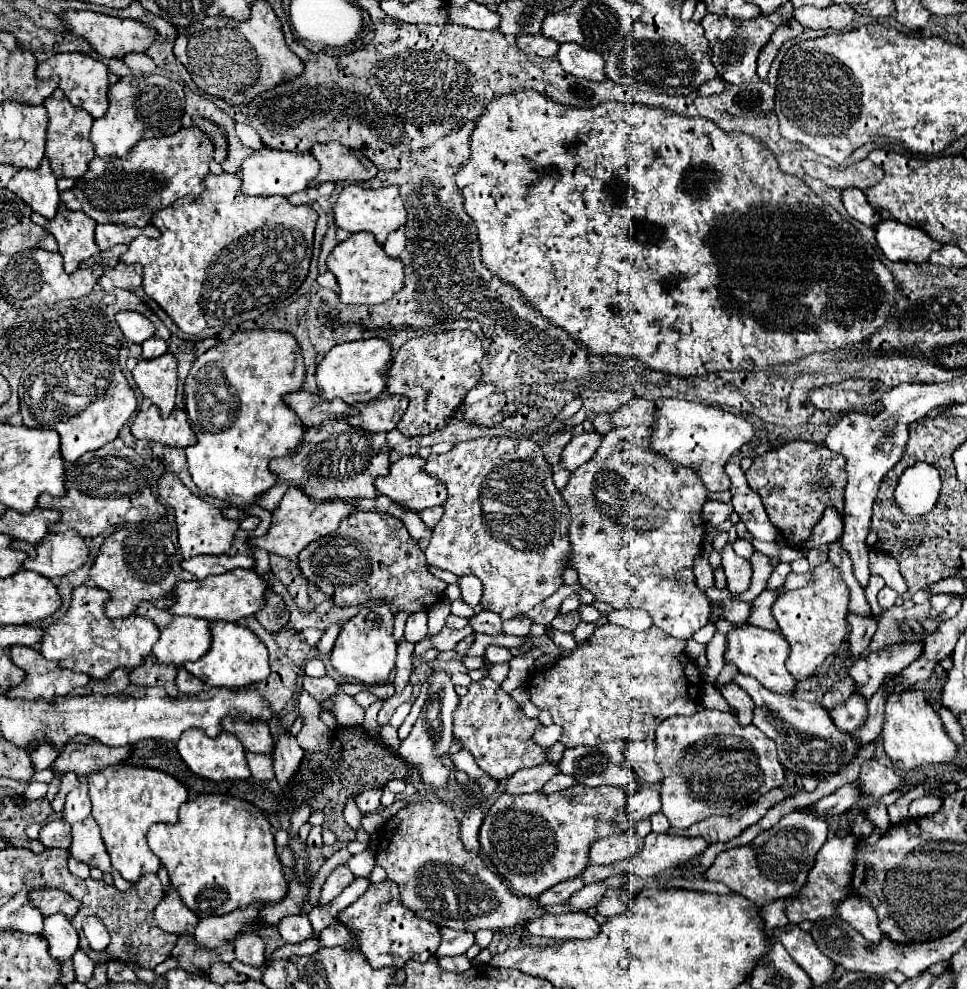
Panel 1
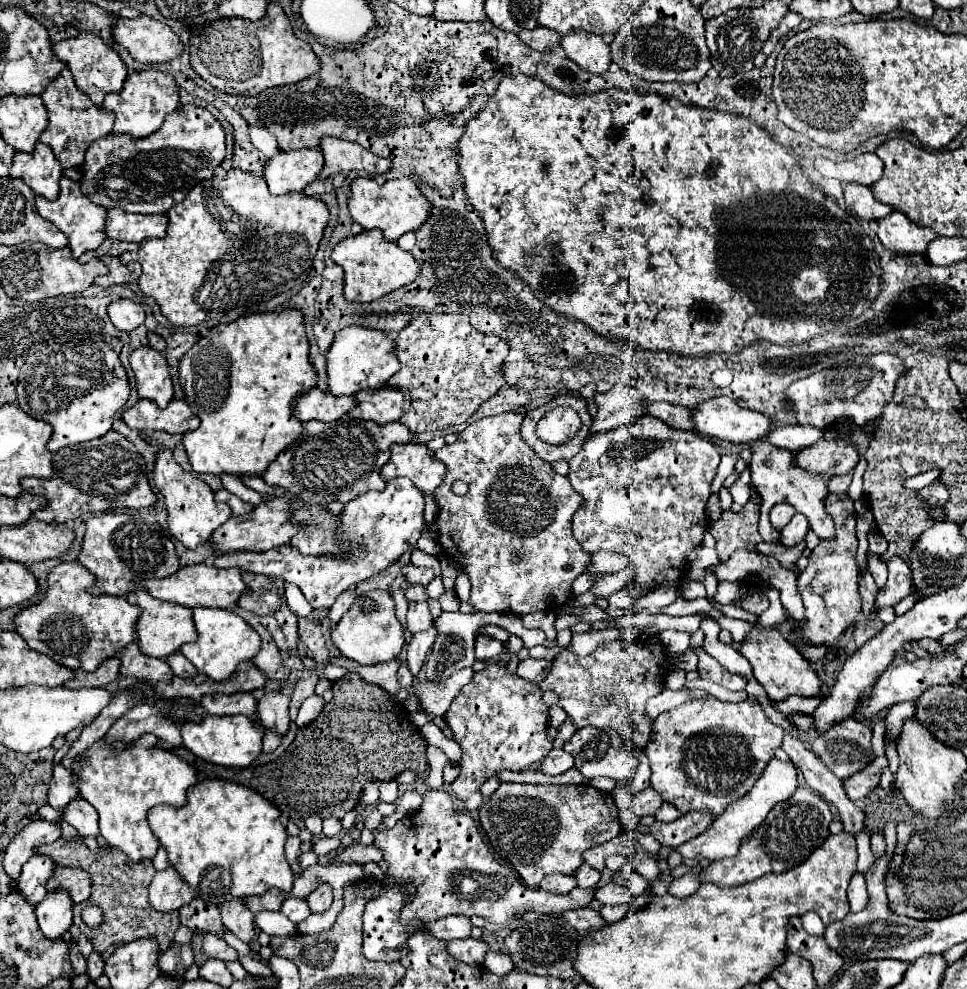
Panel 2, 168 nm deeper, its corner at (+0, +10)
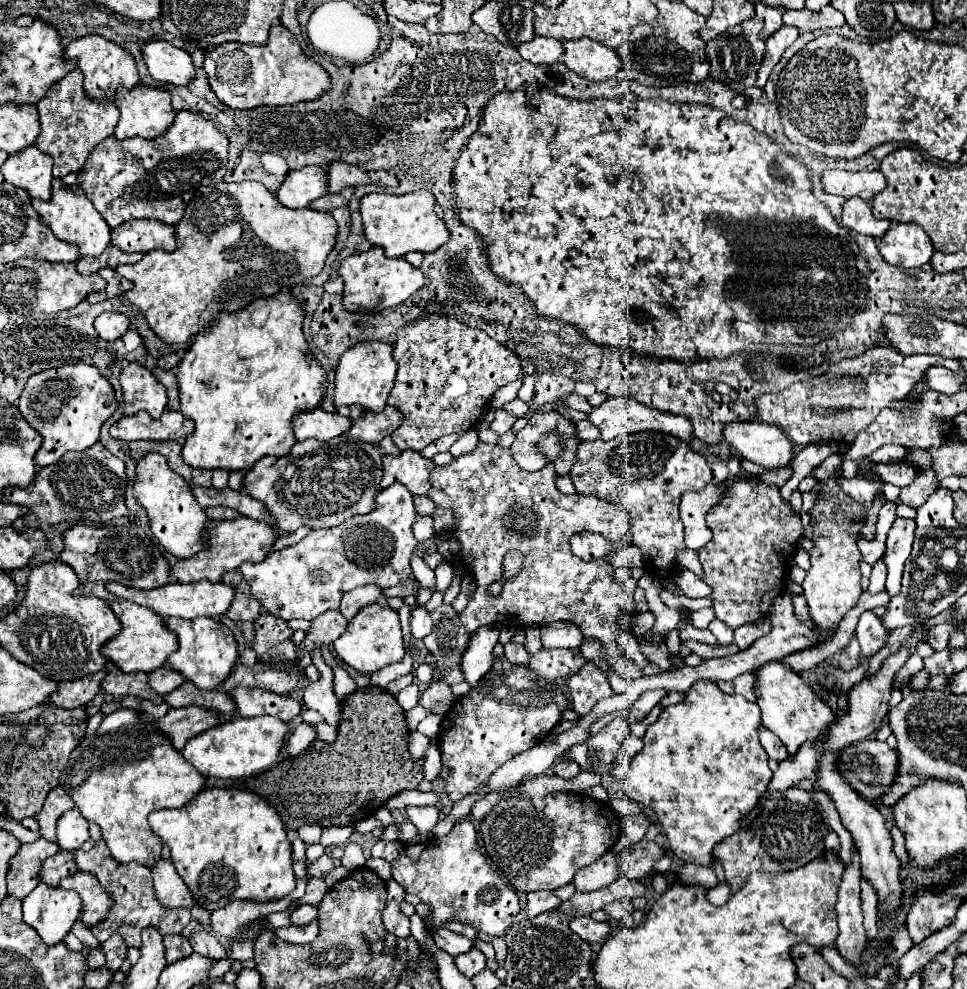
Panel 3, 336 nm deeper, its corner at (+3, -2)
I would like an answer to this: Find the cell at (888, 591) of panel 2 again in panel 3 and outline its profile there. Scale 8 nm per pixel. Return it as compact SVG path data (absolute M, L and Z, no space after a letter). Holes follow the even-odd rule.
M896 518L886 540L886 554L884 564L888 568L888 580L886 580L886 592L890 598L898 594L904 562L910 556L912 540L914 540L914 526L916 522L910 518Z

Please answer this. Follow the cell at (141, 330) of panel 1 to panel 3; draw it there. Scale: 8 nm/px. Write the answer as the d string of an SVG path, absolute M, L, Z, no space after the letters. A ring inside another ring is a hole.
M106 312L106 314L100 314L94 320L94 328L96 328L96 332L98 332L100 338L112 342L116 338L122 338L122 334L130 328L130 320L128 320L126 314Z

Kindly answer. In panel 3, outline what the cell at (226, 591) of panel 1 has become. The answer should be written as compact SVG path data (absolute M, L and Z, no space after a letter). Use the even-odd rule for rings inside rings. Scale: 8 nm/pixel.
M110 582L108 590L112 594L116 594L118 598L126 598L134 604L152 608L154 612L158 612L164 618L176 616L176 618L184 618L184 620L192 620L198 616L208 616L214 620L220 620L226 614L226 608L230 608L232 600L234 600L234 588L224 584L224 582L174 582L174 584L166 584L162 588L154 588L154 590L134 590L128 586L122 586L118 582Z

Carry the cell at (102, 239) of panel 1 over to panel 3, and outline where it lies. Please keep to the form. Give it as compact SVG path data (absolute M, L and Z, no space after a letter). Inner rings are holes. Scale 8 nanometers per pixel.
M128 220L112 230L112 246L124 252L150 252L150 250L176 250L174 226L160 224L156 220Z

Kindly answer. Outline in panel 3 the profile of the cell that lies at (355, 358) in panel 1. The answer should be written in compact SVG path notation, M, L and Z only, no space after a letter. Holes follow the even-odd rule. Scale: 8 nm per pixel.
M362 342L348 348L338 362L336 378L334 378L334 406L352 406L360 404L374 412L380 412L386 406L386 398L394 386L396 362L392 358L392 346L382 342Z

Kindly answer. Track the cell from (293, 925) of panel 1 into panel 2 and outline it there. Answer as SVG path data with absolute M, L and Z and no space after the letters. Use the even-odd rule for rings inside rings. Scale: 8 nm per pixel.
M287 898L287 900L283 902L281 912L283 912L283 914L289 918L289 920L293 920L295 924L303 922L303 920L305 920L305 918L311 914L305 898Z

